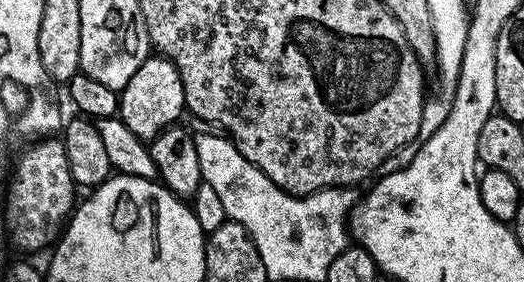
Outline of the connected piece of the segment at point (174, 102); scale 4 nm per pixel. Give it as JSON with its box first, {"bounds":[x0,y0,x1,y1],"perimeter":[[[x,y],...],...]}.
{"bounds":[118,57,185,141],"perimeter":[[[149,57],[142,65],[138,65],[138,73],[130,77],[130,81],[124,90],[118,95],[118,117],[138,138],[151,141],[158,133],[162,133],[167,127],[181,122],[180,114],[185,114],[184,86],[178,69],[169,59],[163,57]]]}

